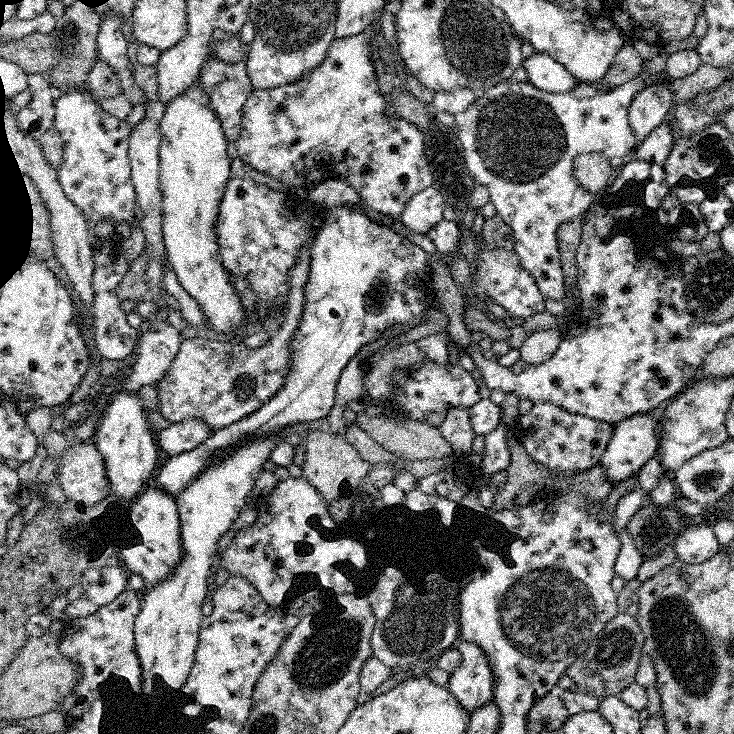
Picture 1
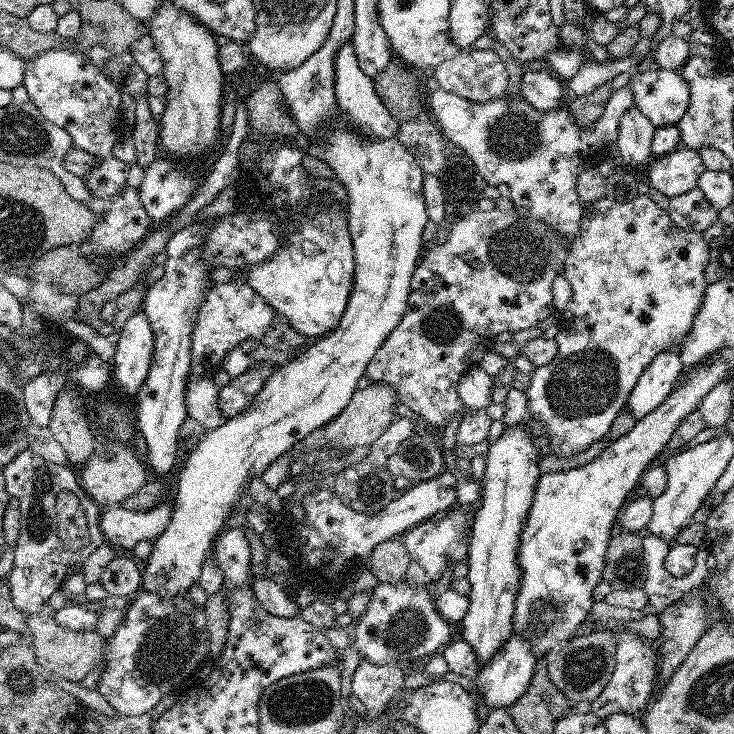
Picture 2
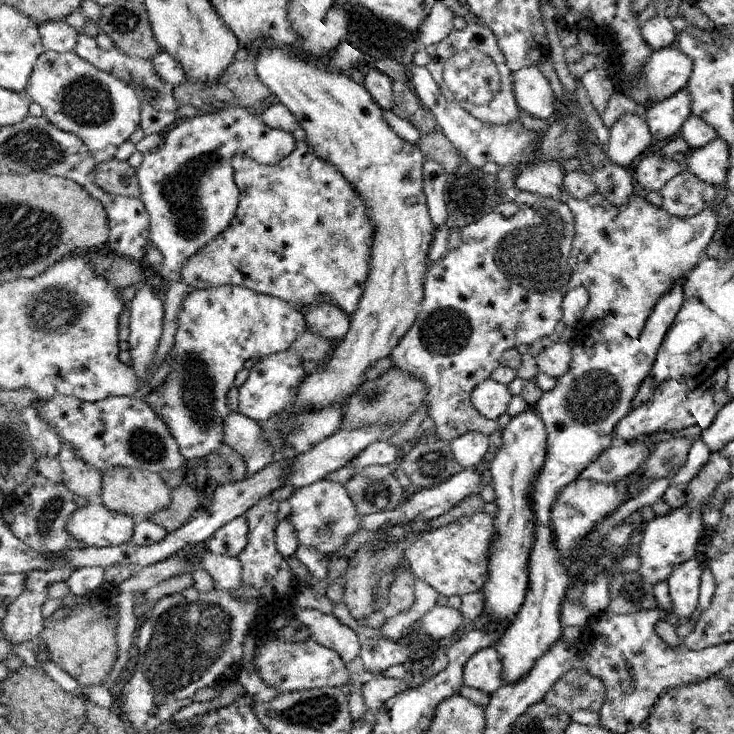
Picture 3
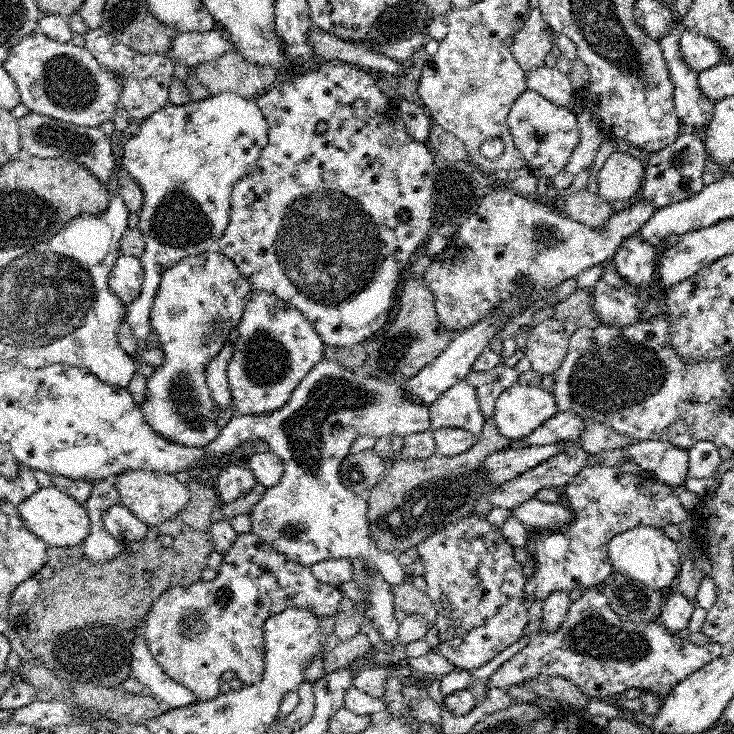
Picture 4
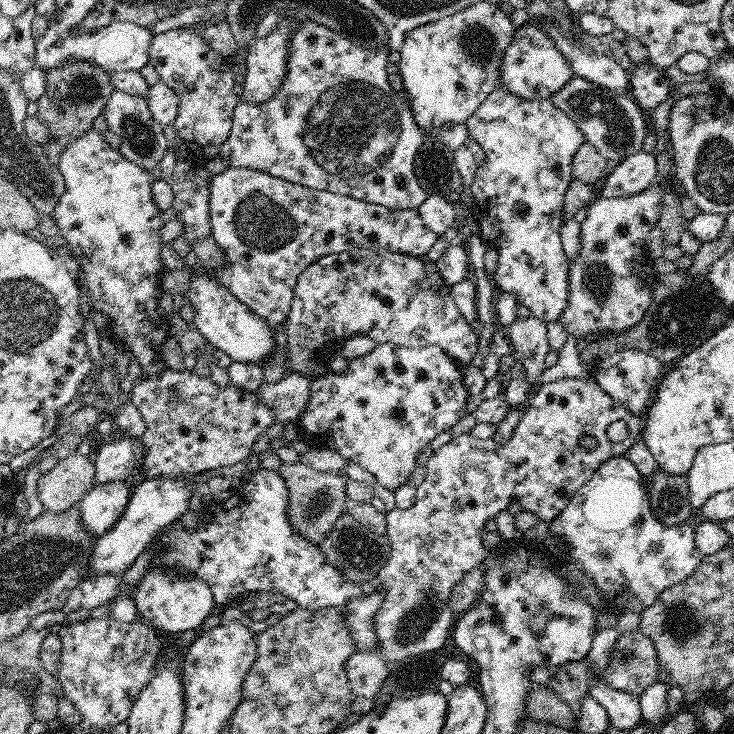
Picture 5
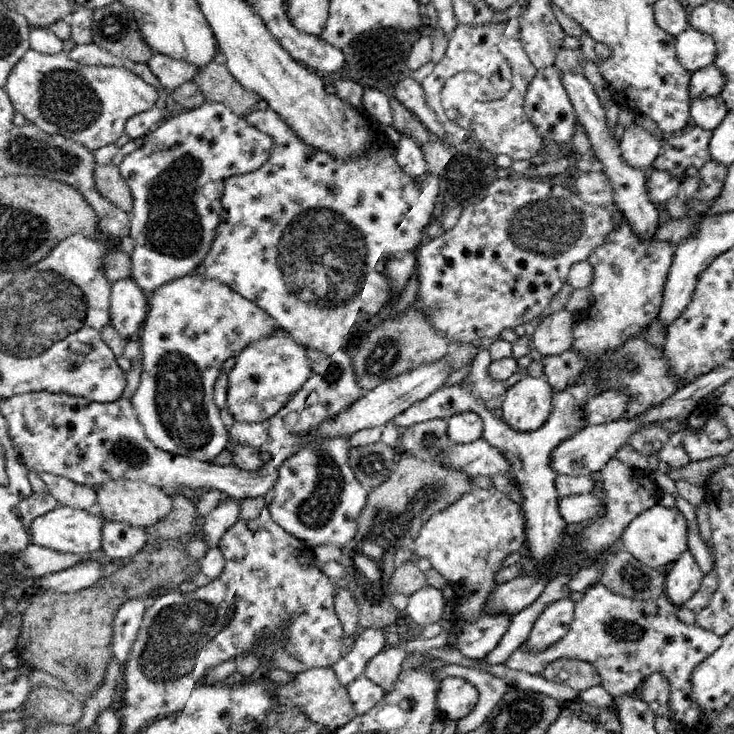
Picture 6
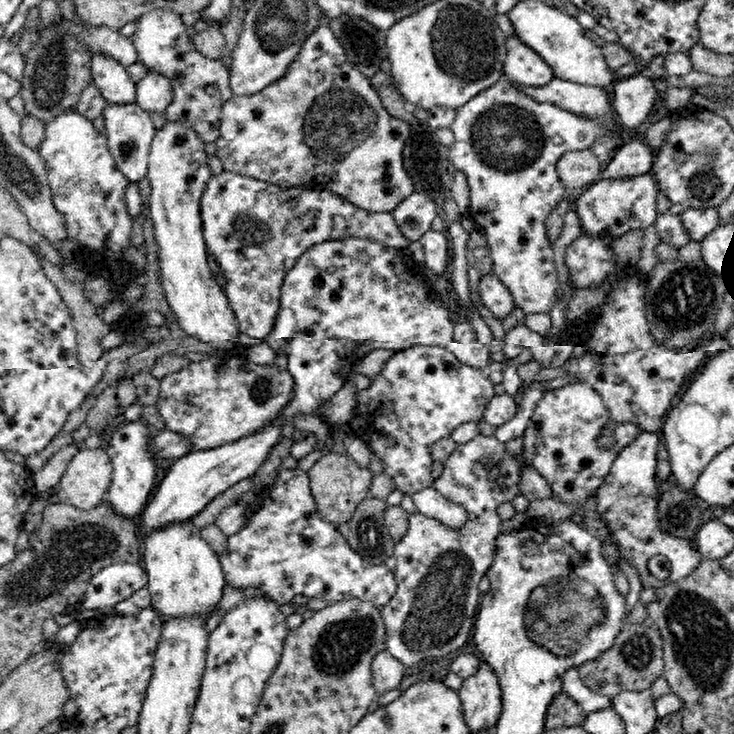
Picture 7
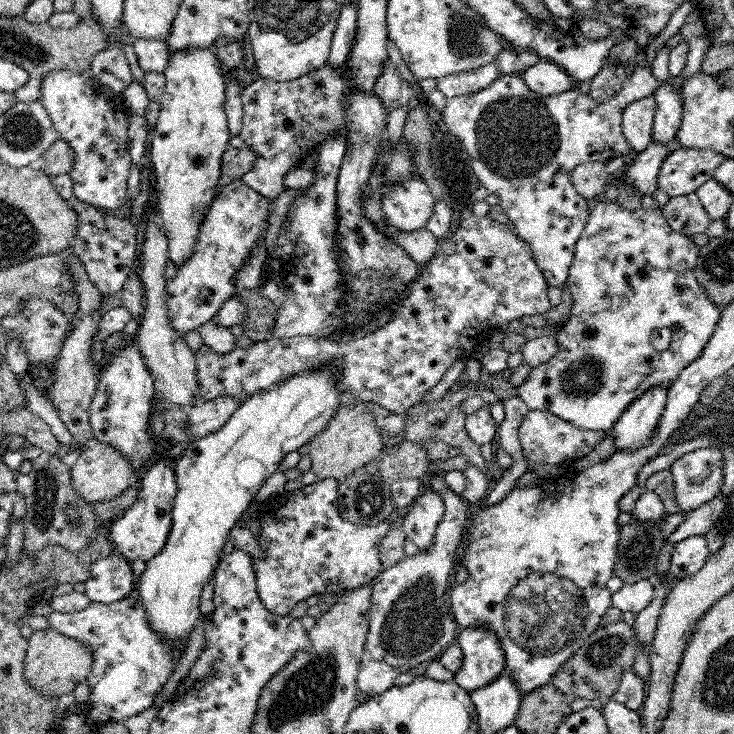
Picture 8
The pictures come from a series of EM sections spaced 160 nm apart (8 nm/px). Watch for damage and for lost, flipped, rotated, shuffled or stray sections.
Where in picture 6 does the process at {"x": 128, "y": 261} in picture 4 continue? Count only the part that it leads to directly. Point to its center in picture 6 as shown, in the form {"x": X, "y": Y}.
{"x": 129, "y": 304}

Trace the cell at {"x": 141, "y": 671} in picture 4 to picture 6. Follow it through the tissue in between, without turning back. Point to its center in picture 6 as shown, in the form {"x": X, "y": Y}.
{"x": 128, "y": 618}

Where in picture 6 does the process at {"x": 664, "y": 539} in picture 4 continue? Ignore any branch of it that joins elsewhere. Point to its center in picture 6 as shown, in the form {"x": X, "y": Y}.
{"x": 660, "y": 536}

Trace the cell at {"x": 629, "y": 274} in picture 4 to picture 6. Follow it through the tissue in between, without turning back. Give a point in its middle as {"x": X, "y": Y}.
{"x": 630, "y": 192}

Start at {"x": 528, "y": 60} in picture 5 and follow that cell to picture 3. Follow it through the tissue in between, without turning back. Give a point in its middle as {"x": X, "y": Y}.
{"x": 533, "y": 94}

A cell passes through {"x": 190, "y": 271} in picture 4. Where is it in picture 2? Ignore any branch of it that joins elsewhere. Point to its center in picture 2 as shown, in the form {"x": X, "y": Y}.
{"x": 232, "y": 312}

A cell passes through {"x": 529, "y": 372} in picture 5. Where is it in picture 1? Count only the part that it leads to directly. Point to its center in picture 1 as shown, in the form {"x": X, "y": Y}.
{"x": 540, "y": 347}

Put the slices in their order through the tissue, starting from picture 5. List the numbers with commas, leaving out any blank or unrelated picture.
5, 7, 1, 8, 2, 3, 6, 4

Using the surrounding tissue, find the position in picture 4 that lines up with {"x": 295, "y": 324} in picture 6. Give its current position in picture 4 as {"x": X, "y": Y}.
{"x": 302, "y": 310}

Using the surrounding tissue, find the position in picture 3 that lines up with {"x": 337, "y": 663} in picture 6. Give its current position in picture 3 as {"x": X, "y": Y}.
{"x": 339, "y": 687}

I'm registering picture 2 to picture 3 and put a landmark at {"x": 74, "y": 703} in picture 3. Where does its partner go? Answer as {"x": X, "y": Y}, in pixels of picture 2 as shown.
{"x": 65, "y": 693}

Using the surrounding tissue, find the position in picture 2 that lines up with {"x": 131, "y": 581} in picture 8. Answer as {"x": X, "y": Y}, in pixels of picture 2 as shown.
{"x": 131, "y": 581}

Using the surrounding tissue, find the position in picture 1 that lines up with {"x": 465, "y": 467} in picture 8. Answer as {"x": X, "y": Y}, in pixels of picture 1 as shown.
{"x": 465, "y": 467}

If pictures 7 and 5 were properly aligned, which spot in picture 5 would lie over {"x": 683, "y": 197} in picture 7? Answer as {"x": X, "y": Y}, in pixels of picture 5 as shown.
{"x": 698, "y": 197}

